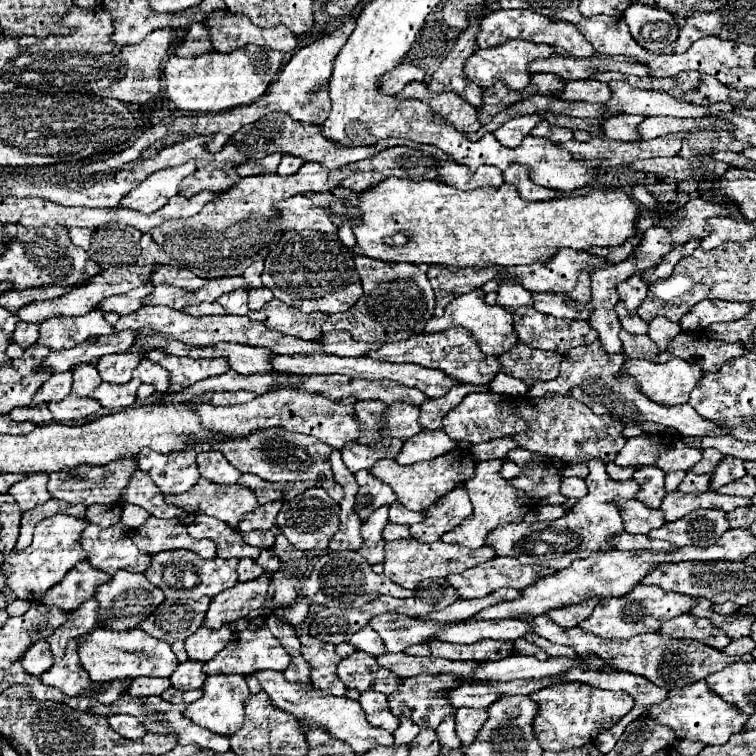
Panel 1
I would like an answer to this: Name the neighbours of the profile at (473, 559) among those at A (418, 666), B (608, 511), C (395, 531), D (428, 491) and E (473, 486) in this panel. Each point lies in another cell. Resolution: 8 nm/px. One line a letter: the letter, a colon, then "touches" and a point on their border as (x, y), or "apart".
A: apart
B: touches (490, 547)
C: touches (397, 539)
D: apart
E: touches (461, 545)

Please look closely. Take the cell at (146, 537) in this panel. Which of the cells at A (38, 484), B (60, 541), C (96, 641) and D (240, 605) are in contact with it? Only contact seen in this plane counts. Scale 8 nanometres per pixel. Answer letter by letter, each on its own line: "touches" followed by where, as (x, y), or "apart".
A: apart
B: apart
C: apart
D: apart

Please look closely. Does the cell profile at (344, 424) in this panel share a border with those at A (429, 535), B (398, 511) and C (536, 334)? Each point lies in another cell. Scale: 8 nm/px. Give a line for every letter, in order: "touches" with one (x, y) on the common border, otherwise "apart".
A: apart
B: apart
C: apart

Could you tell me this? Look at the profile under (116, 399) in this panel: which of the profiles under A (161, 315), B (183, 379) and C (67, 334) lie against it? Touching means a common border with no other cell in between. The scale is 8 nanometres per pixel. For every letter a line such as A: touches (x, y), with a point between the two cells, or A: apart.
A: apart
B: apart
C: apart

